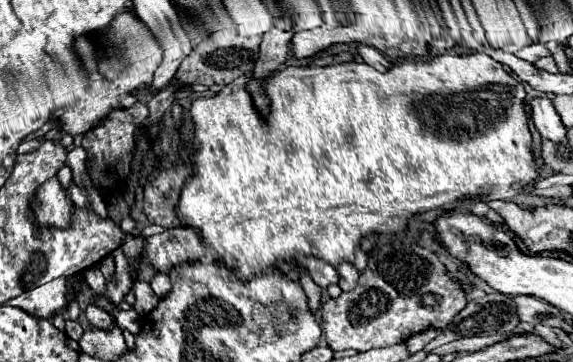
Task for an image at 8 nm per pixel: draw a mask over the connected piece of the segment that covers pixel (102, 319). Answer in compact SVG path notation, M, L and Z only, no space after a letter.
M89 305L89 307L85 309L85 317L87 317L87 321L89 321L93 327L97 327L97 329L109 329L109 327L113 325L111 315L109 315L107 311L99 309L97 305Z

